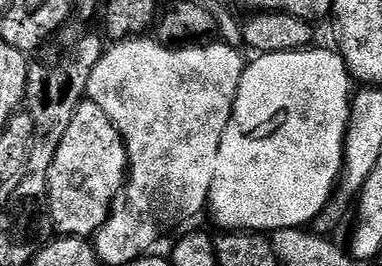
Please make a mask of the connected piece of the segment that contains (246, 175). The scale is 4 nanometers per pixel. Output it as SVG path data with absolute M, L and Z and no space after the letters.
M309 46L298 51L279 51L269 55L260 55L247 64L242 73L242 81L238 85L236 100L232 106L232 116L226 125L226 133L222 133L222 145L218 145L218 161L214 164L214 181L210 185L210 197L207 210L212 211L212 219L224 231L254 231L271 233L290 229L291 227L307 228L318 218L324 208L329 206L328 199L337 190L341 174L344 170L344 138L348 128L348 118L352 108L354 80L348 74L348 67L339 50L327 51L324 47Z

